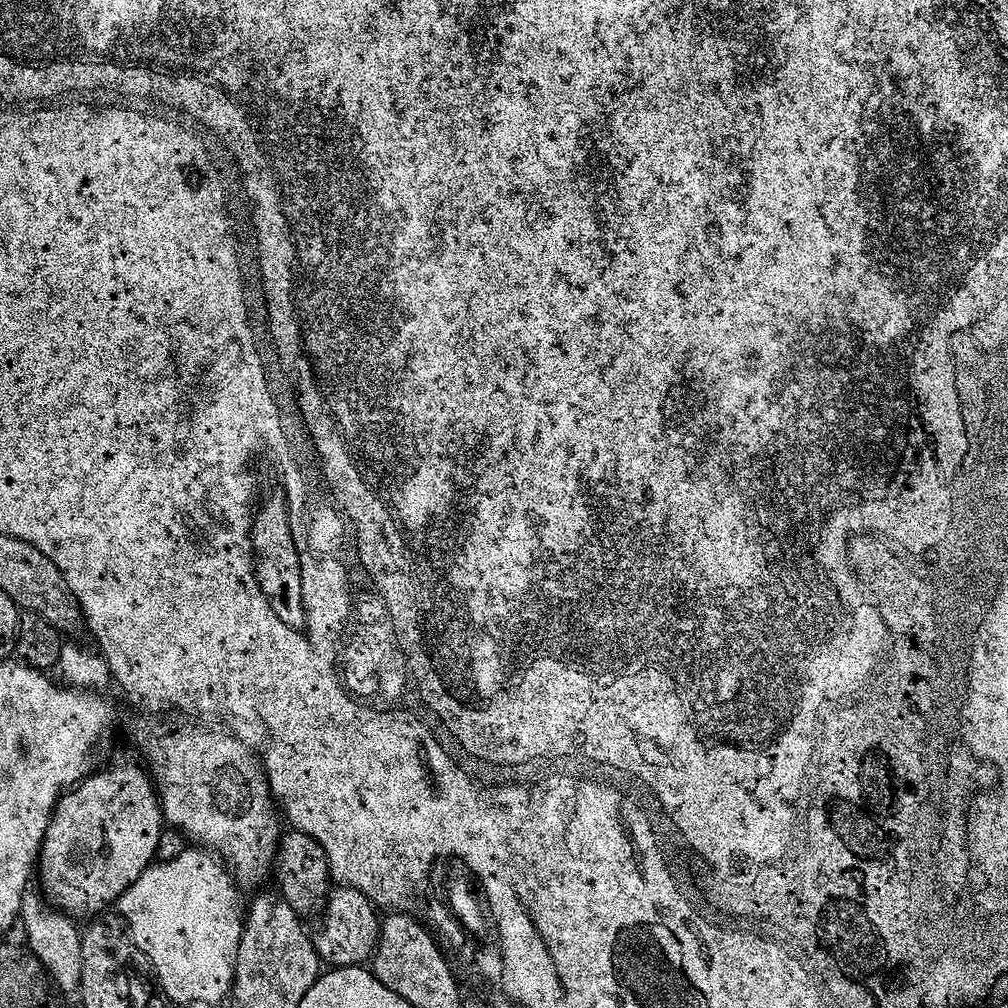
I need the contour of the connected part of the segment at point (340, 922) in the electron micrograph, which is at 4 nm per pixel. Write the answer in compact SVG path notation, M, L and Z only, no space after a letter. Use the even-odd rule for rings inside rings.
M340 886L327 897L326 904L327 907L323 909L324 921L316 932L316 938L314 934L316 955L332 968L355 968L369 961L378 939L378 916L376 920L377 909L368 897L363 896L356 888Z

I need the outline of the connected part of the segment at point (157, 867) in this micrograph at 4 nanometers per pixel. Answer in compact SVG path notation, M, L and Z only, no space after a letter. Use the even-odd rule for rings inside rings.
M182 854L181 856L173 856L165 859L165 864L161 862L153 863L148 868L138 882L134 882L134 886L130 886L130 890L126 890L126 894L121 896L118 901L118 909L124 915L124 920L128 923L128 932L132 935L130 944L137 953L144 955L148 959L148 964L152 967L152 972L156 975L155 983L160 983L159 991L163 993L169 1001L173 1000L176 1004L220 1004L229 999L232 991L232 982L234 979L234 953L238 948L238 941L242 935L242 908L240 912L240 900L236 897L238 886L232 879L231 873L225 868L219 859L210 854Z

